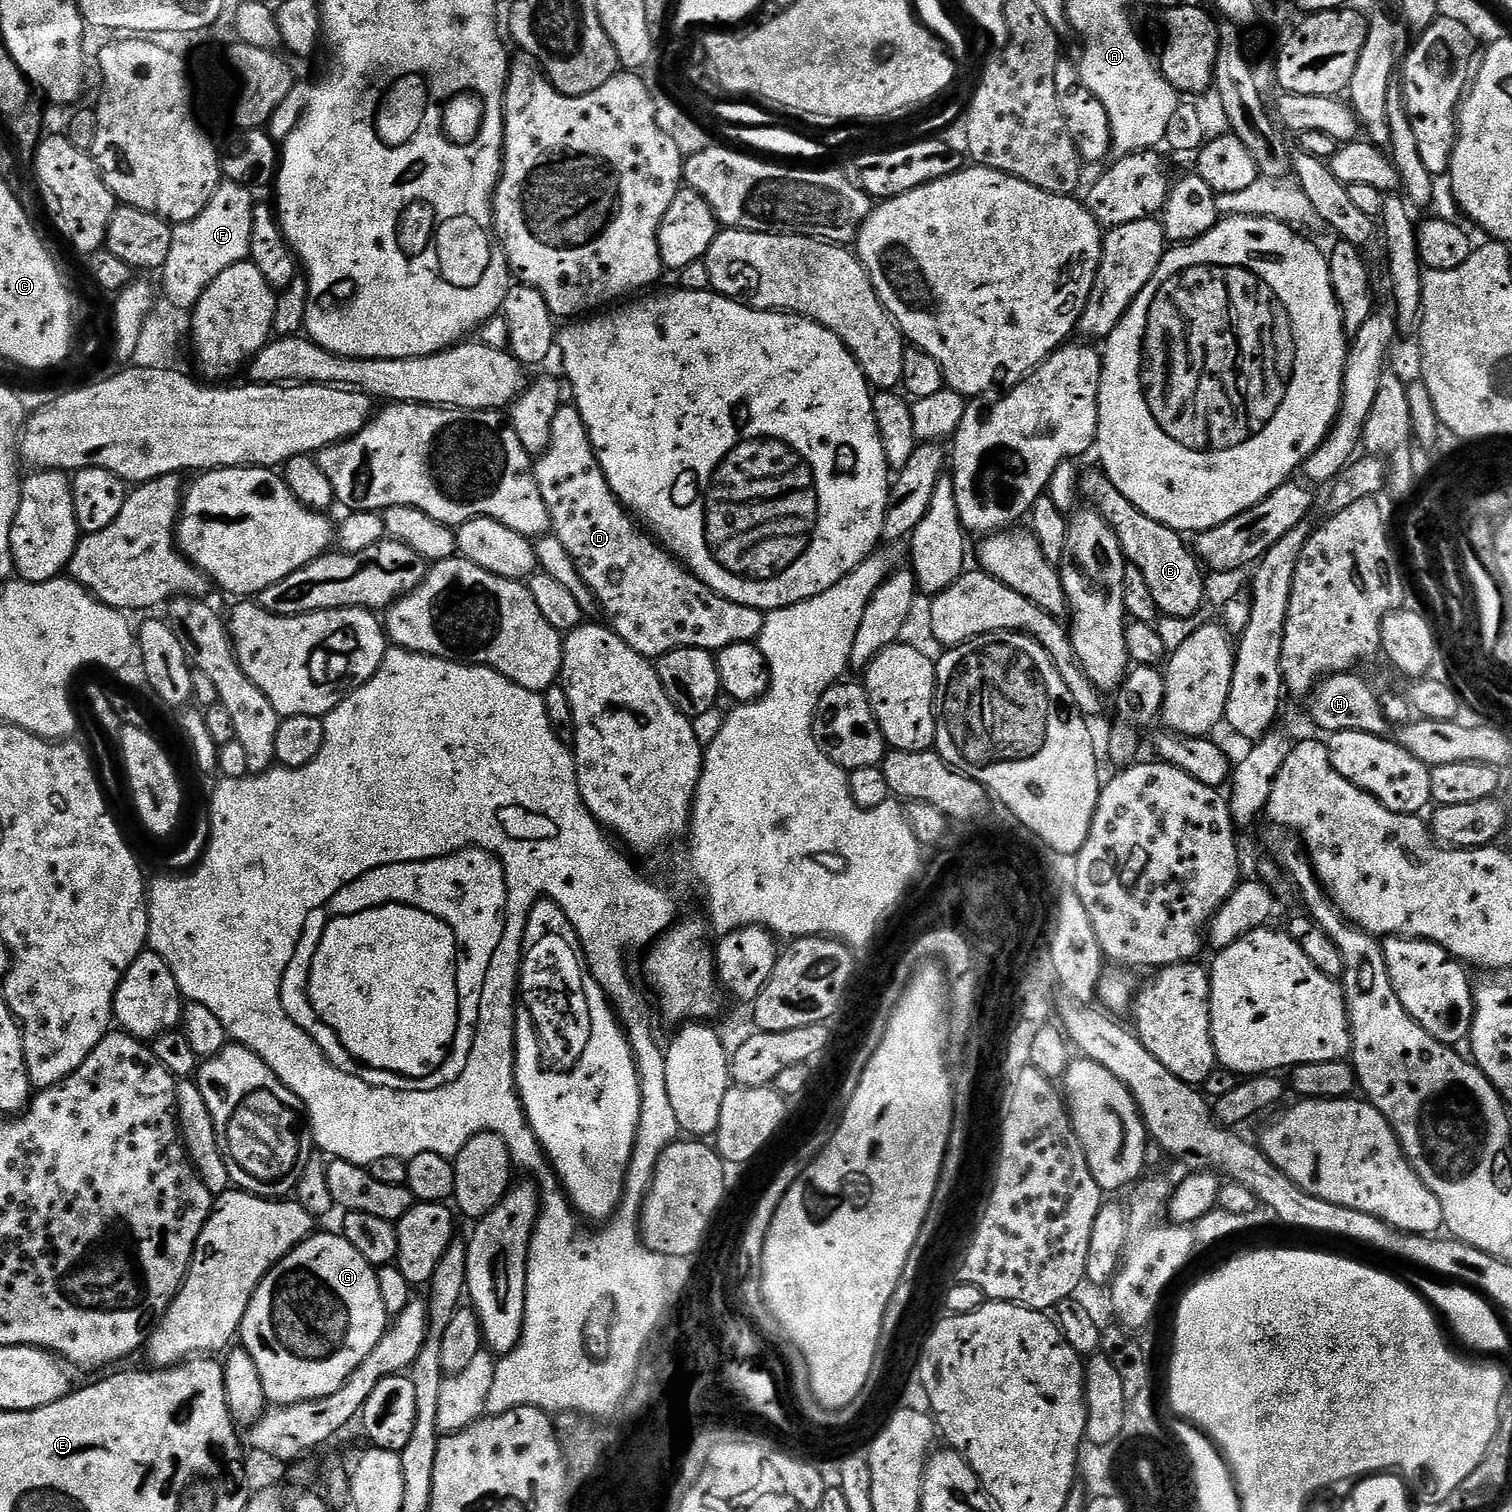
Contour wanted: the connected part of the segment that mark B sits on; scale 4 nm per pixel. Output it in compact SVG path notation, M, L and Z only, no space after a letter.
M1103 470L1096 472L1086 471L1079 477L1079 495L1088 499L1095 511L1101 512L1106 522L1114 530L1114 534L1120 543L1120 549L1124 552L1125 561L1131 567L1142 570L1142 578L1146 578L1146 586L1150 586L1150 594L1154 598L1154 606L1158 606L1161 617L1174 619L1190 619L1197 615L1198 610L1204 604L1204 576L1202 565L1196 558L1195 551L1184 545L1185 537L1172 528L1167 528L1162 522L1154 522L1146 514L1139 512L1136 507L1127 500L1122 493L1110 482L1108 475Z

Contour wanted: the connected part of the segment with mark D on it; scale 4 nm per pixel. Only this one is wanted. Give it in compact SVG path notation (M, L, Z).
M561 403L558 414L554 414L554 422L550 422L550 446L535 461L534 467L542 502L546 502L551 535L556 536L570 554L582 582L596 595L599 611L602 616L604 612L603 619L607 627L617 632L622 642L629 644L638 654L659 658L679 648L705 648L715 654L731 644L759 641L765 617L761 609L722 598L692 575L651 535L636 529L637 521L616 499L606 482L604 471L592 449L586 422L582 422L582 414L576 409L575 403Z

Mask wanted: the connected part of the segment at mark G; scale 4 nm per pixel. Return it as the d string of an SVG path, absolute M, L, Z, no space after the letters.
M319 1232L307 1236L298 1247L290 1250L290 1254L283 1256L266 1273L256 1288L256 1293L250 1298L250 1306L240 1323L239 1343L254 1360L254 1366L258 1368L258 1375L262 1378L262 1390L266 1394L269 1405L272 1406L301 1404L307 1400L317 1400L323 1396L334 1394L334 1390L341 1388L350 1378L350 1374L354 1374L354 1370L358 1370L358 1366L362 1366L362 1362L370 1354L370 1350L374 1350L374 1346L378 1346L378 1342L390 1327L390 1317L386 1305L382 1303L382 1294L378 1291L376 1269L372 1267L370 1262L366 1262L366 1258L362 1258L362 1254L358 1254L358 1250L354 1250L354 1246L350 1246L350 1242L346 1242L346 1238L342 1234L336 1233L335 1236L332 1232Z

